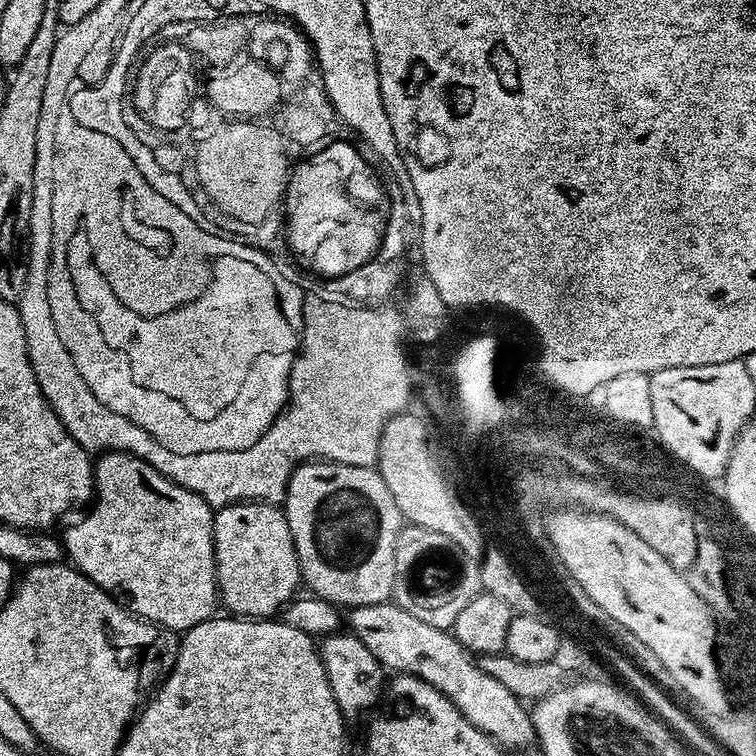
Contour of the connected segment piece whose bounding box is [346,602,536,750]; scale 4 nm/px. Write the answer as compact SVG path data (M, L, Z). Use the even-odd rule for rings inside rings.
M394 602L351 609L346 624L352 627L349 628L351 635L364 643L381 666L388 670L393 668L391 671L396 674L416 676L437 688L474 727L491 736L501 748L524 748L536 740L529 709L517 696L510 694L498 678L490 678L490 674L482 671L451 631L435 628L414 618L414 614L406 614L406 610Z

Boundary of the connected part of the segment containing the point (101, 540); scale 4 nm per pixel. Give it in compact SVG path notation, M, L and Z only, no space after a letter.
M129 452L103 453L95 461L94 475L96 486L89 512L62 532L64 551L76 571L120 601L129 612L170 632L183 634L213 619L218 609L216 551L212 541L214 509L201 496L174 483L150 466L150 462Z

